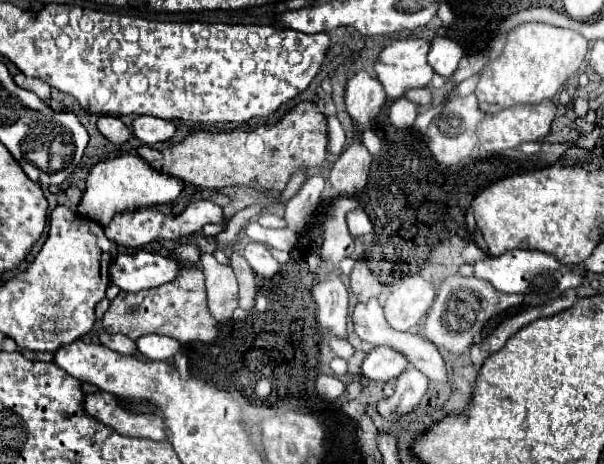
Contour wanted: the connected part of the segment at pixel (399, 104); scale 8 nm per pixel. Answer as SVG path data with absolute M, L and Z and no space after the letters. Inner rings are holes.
M399 97L389 107L389 121L399 129L407 129L407 127L411 127L415 123L417 113L419 111L417 111L415 103L407 101L405 97Z

